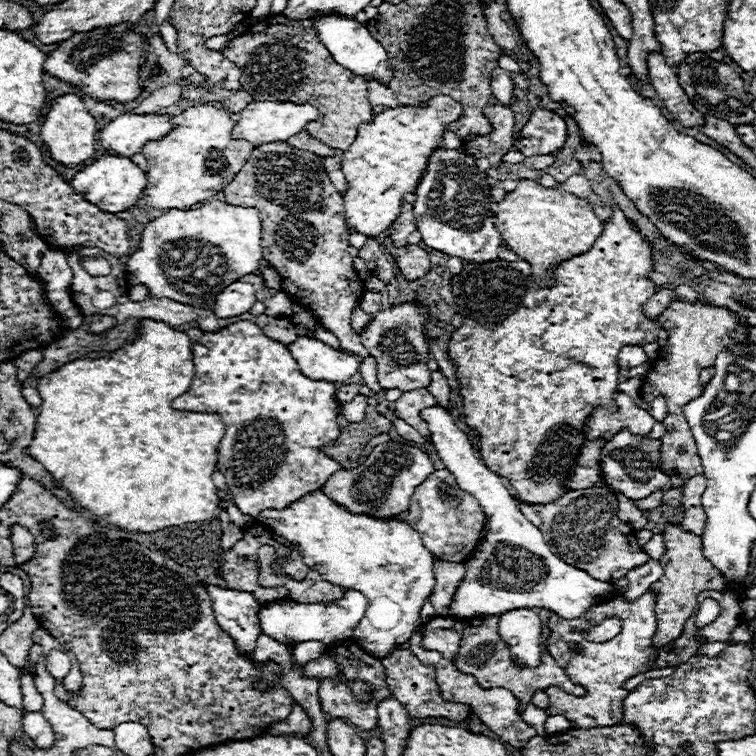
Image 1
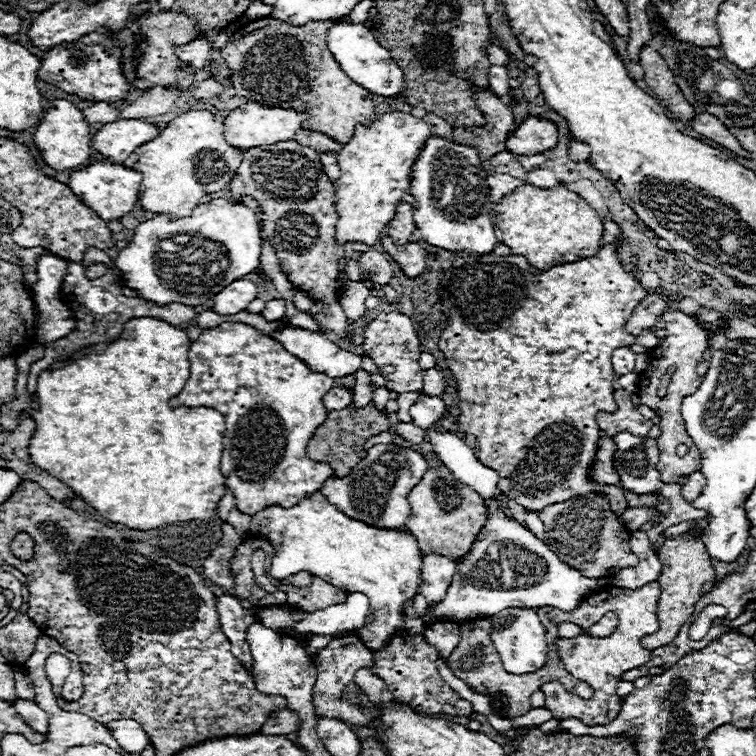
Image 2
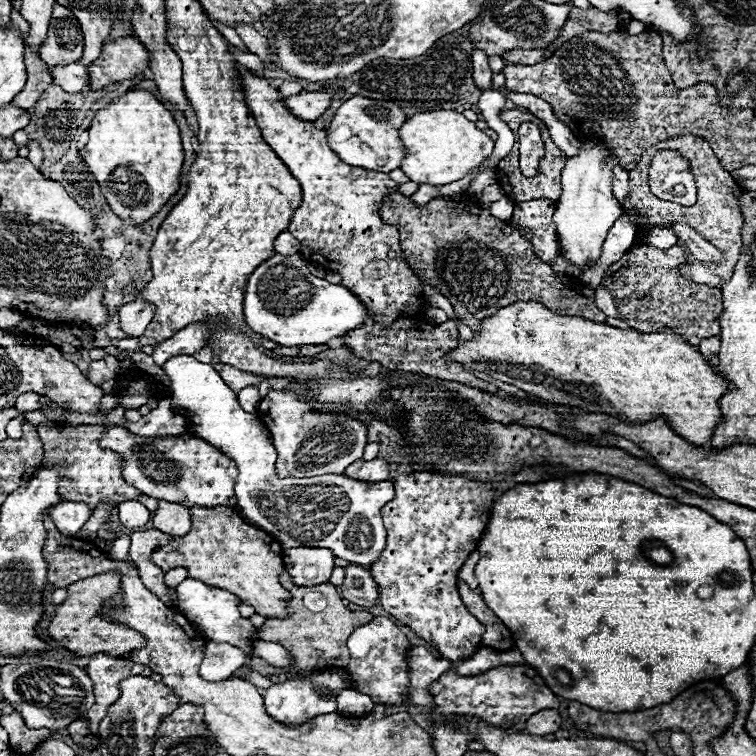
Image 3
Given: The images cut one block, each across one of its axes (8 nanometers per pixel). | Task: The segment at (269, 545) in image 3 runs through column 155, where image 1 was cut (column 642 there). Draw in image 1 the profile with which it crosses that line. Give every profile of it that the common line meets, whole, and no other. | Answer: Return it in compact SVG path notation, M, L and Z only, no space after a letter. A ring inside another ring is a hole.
M584 488L570 490L560 500L536 506L542 518L542 534L552 550L568 564L588 572L592 578L606 582L622 578L630 568L640 566L648 560L648 554L636 546L634 530L624 524L614 512L618 506L612 490L606 488Z

